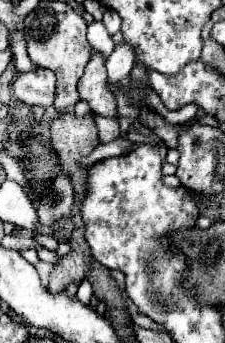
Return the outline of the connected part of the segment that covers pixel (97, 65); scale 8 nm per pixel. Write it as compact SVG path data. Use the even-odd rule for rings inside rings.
M94 51L88 61L84 75L78 81L80 99L86 99L92 107L92 113L102 117L118 117L116 97L106 87L106 55L102 51Z

